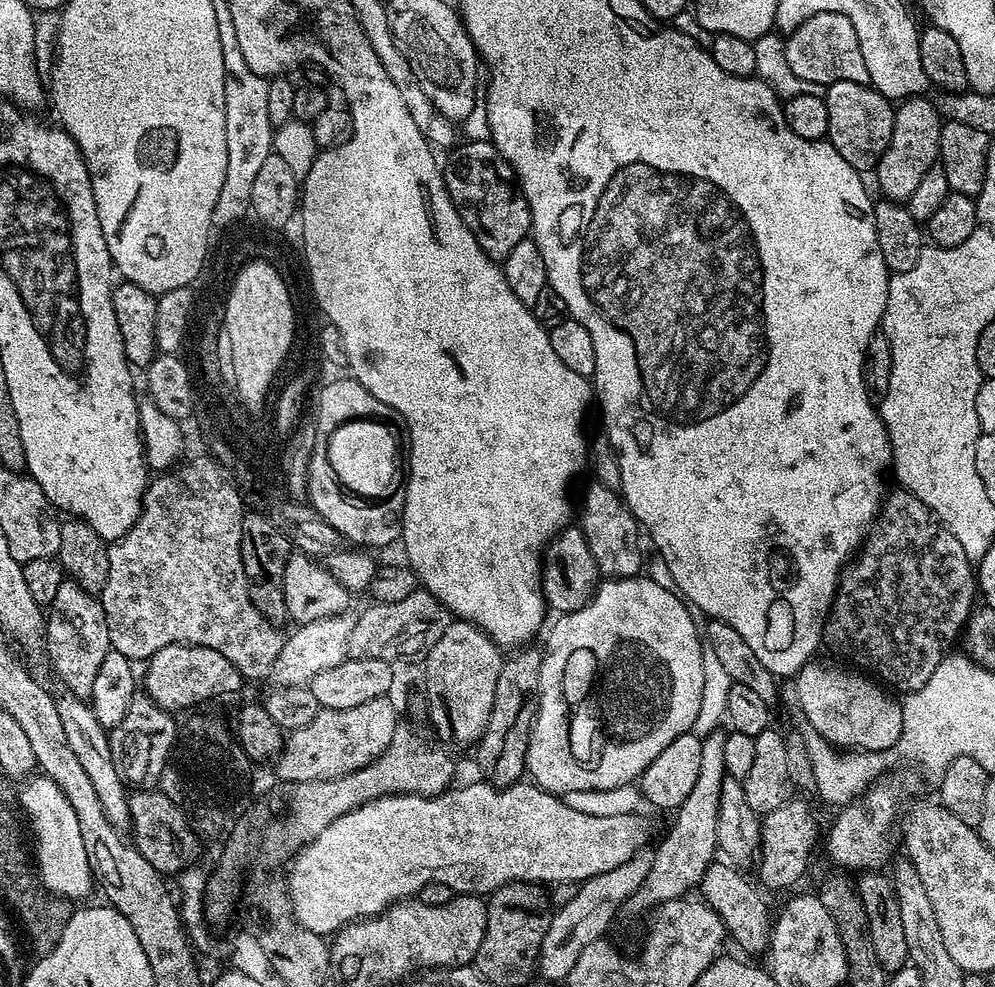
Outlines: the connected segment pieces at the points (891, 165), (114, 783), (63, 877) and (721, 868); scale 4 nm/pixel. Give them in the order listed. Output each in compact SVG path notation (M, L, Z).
M927 95L911 96L894 111L894 130L890 134L890 146L876 164L874 177L880 187L879 195L885 200L907 202L918 182L940 158L940 125L942 117L935 103Z
M64 690L56 696L58 718L62 718L62 730L66 730L66 739L70 741L78 762L84 772L89 776L90 783L102 801L102 810L106 810L106 818L115 828L127 829L130 824L130 810L128 809L129 789L120 777L120 771L114 766L114 758L108 741L109 733L98 722L91 703L85 702L81 697Z
M43 774L29 775L18 789L22 806L26 804L30 806L34 826L38 827L42 835L40 849L34 854L35 859L40 860L39 875L56 876L55 895L57 897L67 898L72 902L87 901L84 899L91 894L92 884L94 888L94 877L86 854L86 845L82 842L82 830L78 827L78 817L74 814L74 806L70 806L66 794L58 790L55 782Z
M714 862L706 870L702 881L702 889L704 888L702 899L704 903L710 905L723 918L727 935L732 940L736 939L740 943L742 951L767 953L772 938L772 920L770 919L770 912L768 916L768 904L764 901L763 894L765 895L765 893L755 883L752 885L736 869L739 867L728 862L720 863Z

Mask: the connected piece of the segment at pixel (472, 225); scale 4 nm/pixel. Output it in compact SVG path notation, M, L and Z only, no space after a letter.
M491 139L482 142L469 140L451 149L452 156L443 165L444 185L466 226L478 238L478 246L491 260L503 262L518 246L529 239L532 230L532 211L517 183L516 173L502 158Z

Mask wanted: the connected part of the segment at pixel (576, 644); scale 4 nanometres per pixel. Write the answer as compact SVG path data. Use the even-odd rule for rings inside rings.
M643 575L631 576L625 580L605 579L597 587L596 594L582 610L561 615L552 629L549 627L548 645L543 645L540 661L540 702L536 710L536 720L528 743L527 775L548 792L565 794L570 791L606 791L639 781L640 775L682 734L692 731L698 710L701 709L703 690L703 650L702 632L692 621L689 605L677 593L663 589L656 582Z

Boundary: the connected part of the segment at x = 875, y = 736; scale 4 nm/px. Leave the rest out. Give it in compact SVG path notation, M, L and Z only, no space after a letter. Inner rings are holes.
M820 659L807 660L796 673L794 683L798 690L799 707L822 738L840 750L880 751L899 742L903 703L875 679L843 663L831 664L828 660Z

